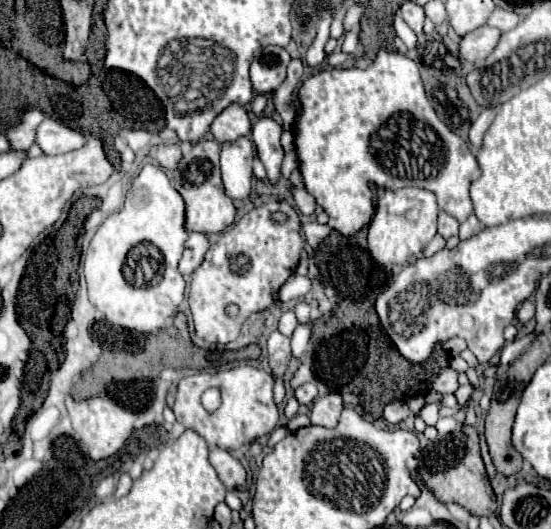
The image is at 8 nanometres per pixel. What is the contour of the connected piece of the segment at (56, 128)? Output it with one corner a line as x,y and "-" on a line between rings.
47,117
35,131
35,143
45,155
61,155
79,149
85,143
85,137
81,131
73,131

